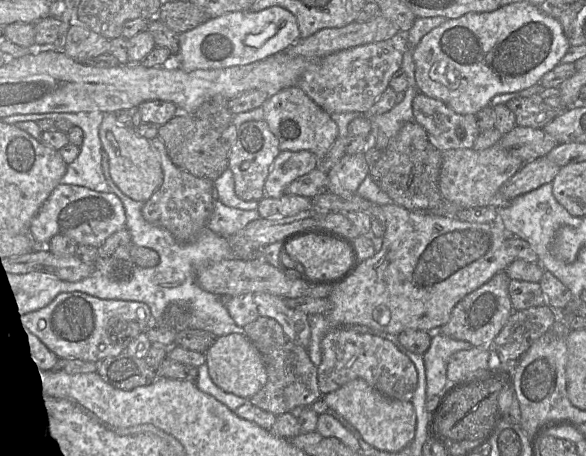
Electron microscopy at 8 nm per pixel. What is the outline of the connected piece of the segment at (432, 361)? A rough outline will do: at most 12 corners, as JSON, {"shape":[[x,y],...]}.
{"shape":[[429,332],[423,355],[426,398],[440,396],[449,381],[450,356],[473,346]]}

